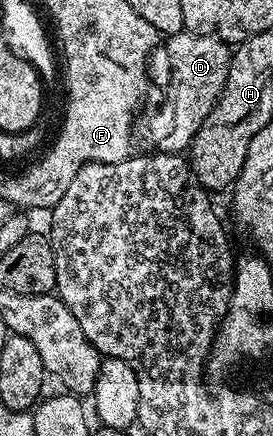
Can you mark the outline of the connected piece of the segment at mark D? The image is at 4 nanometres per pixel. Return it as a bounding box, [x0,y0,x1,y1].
[145,33,231,154]

